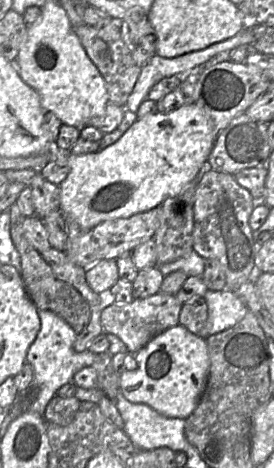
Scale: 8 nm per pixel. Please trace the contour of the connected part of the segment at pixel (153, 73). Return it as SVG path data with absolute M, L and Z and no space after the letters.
M243 29L235 36L212 44L205 49L186 53L172 58L154 55L140 70L138 80L122 109L137 112L141 103L147 99L151 88L160 80L189 71L223 52L236 47L255 44L256 38L249 29Z

